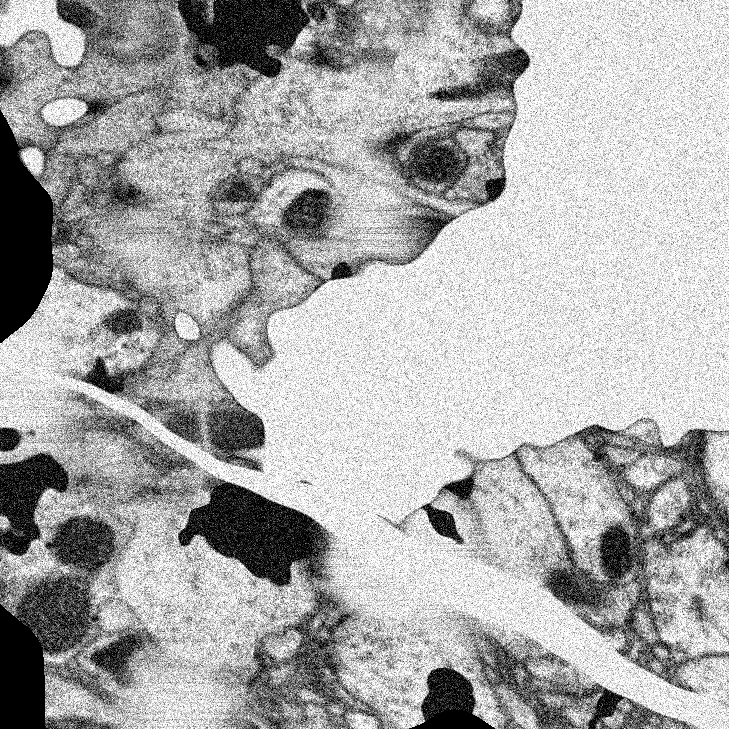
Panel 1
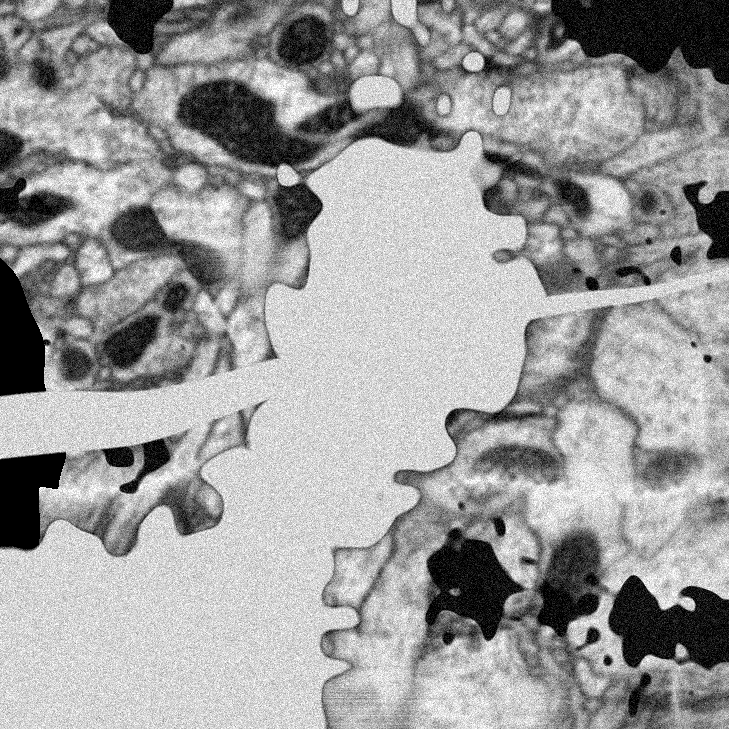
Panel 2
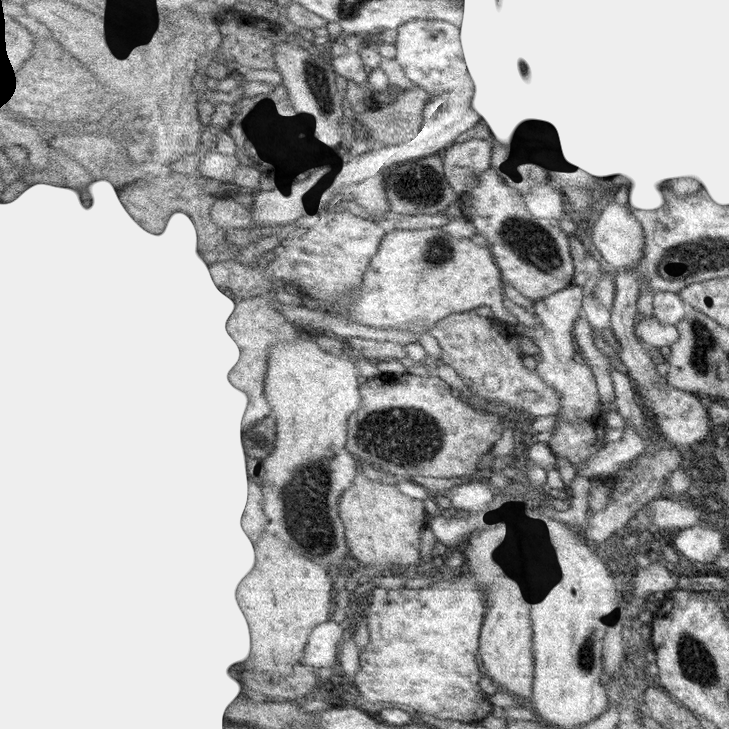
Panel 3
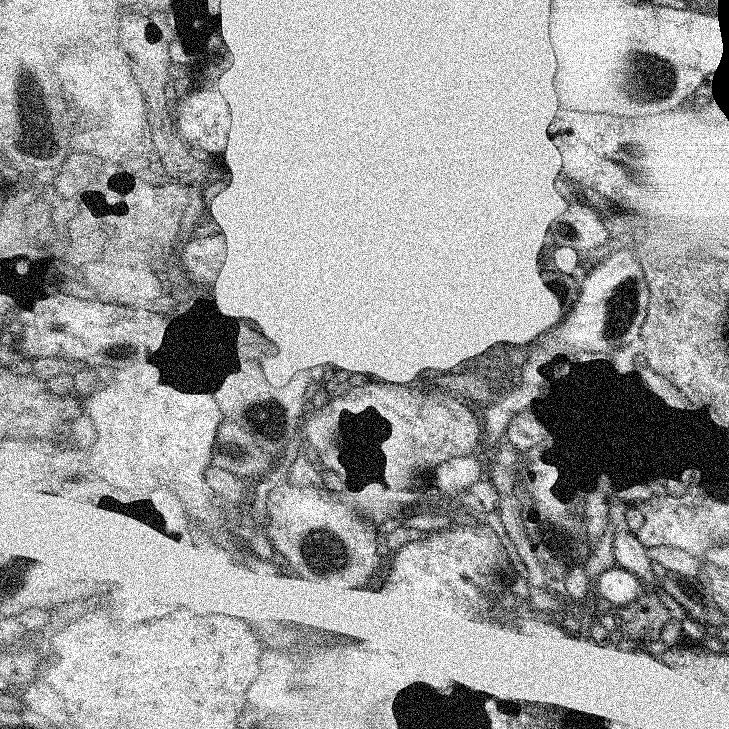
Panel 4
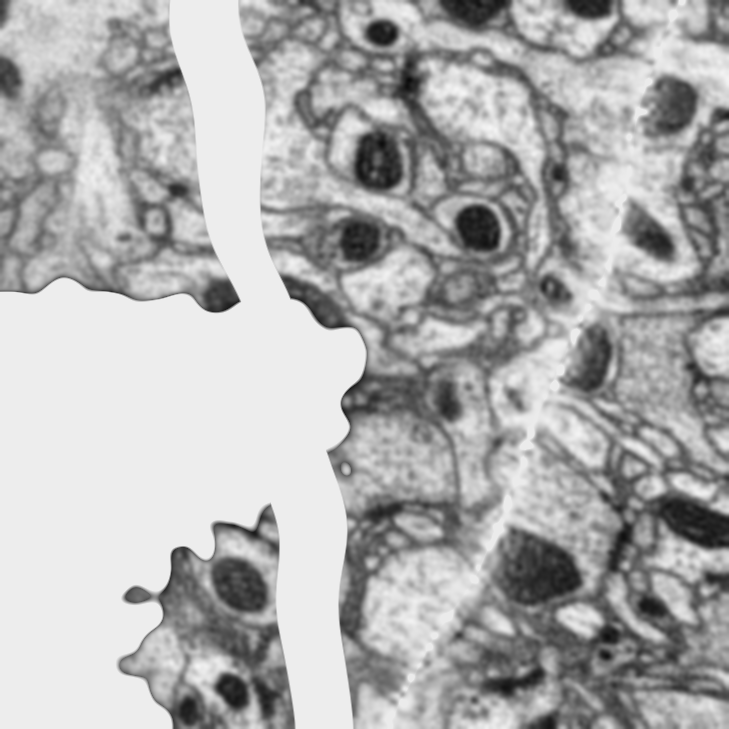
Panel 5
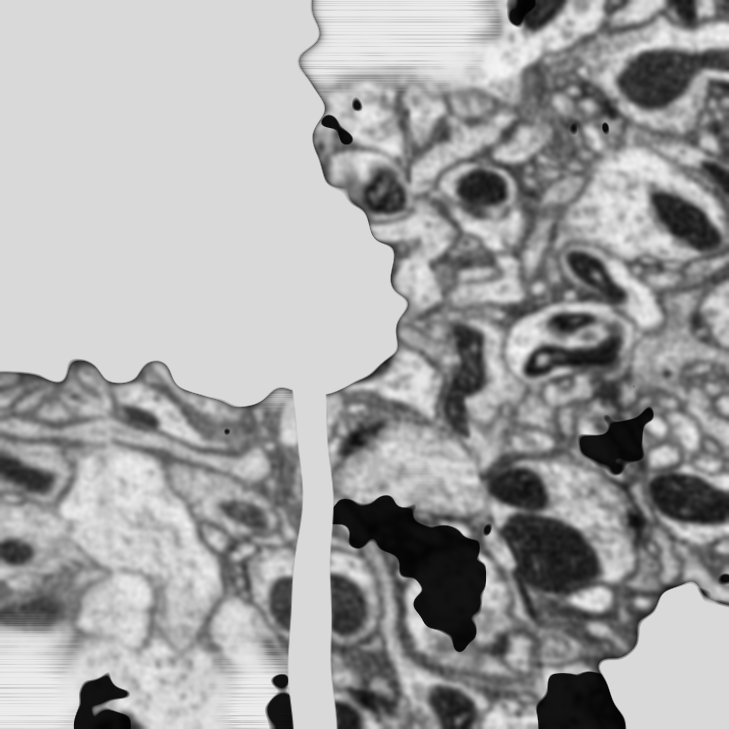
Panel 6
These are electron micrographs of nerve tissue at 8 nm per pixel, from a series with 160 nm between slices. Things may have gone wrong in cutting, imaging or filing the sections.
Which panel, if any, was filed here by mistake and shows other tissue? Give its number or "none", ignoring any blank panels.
none

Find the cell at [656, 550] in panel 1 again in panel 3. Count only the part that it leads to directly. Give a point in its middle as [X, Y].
[700, 657]

